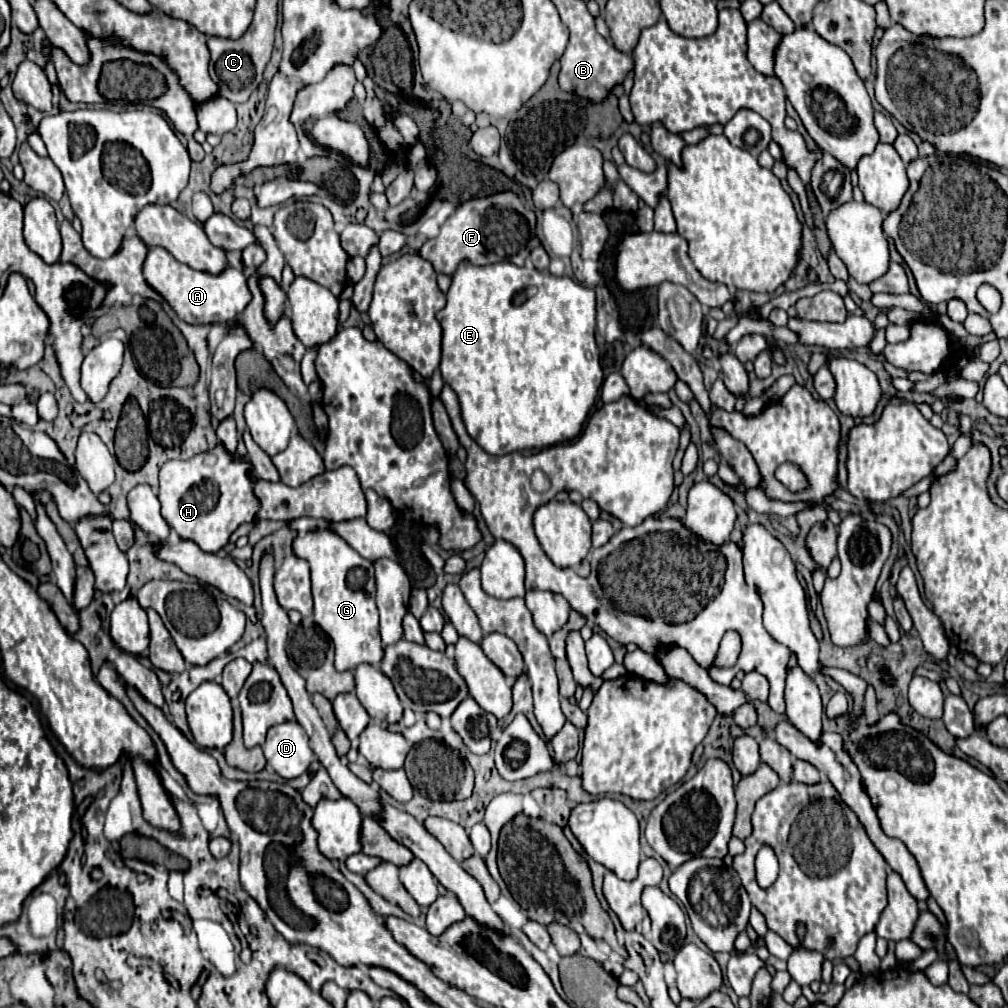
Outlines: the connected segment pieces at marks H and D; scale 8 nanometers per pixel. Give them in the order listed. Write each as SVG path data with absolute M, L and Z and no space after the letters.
M222 445L208 453L200 453L188 461L168 461L160 469L162 517L180 539L194 541L202 551L220 551L230 535L242 525L252 523L258 511L258 501L252 493L252 477L246 475L250 463L230 455Z
M296 721L270 727L262 749L268 765L284 779L300 777L314 759L308 735Z

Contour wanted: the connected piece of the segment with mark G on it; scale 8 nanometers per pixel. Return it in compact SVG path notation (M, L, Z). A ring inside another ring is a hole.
M316 529L306 535L292 539L292 551L296 557L306 559L312 571L312 595L314 595L314 621L320 625L336 647L336 669L348 671L360 663L370 663L374 667L382 661L382 641L378 633L378 609L374 603L374 565L372 561L360 557L336 531ZM350 571L362 573L362 577L350 585Z

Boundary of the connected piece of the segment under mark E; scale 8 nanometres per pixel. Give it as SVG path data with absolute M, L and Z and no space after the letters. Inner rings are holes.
M462 261L456 273L452 275L452 285L446 295L446 307L436 313L436 319L442 325L442 363L440 363L442 377L456 391L460 405L462 405L462 417L464 417L466 429L470 437L476 443L480 443L484 451L488 451L490 455L508 455L508 453L522 451L522 449L542 449L542 447L566 443L566 441L576 439L576 435L580 435L586 423L586 417L596 401L602 379L604 379L600 357L598 357L598 347L594 341L596 299L590 287L580 285L572 281L570 277L554 277L548 271L526 269L526 267L518 267L512 263L494 263L494 265L478 267L478 265L472 265L470 261Z

